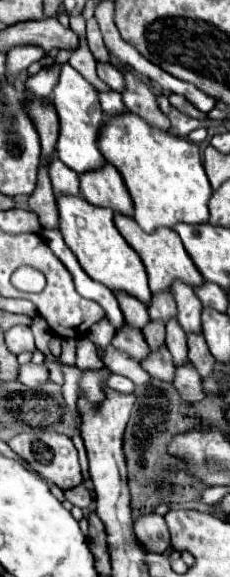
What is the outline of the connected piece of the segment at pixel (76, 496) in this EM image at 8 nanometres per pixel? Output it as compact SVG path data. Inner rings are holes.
M80 484L72 489L64 491L64 495L66 500L73 506L77 506L81 509L88 508L92 502L91 493L84 484Z

